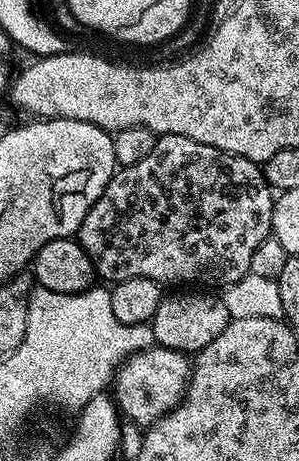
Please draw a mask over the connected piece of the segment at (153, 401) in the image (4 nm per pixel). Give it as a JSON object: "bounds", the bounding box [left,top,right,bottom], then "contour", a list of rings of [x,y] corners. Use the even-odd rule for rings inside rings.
{"bounds":[113,345,193,427],"contour":[[[155,345],[150,349],[134,353],[119,367],[113,382],[113,400],[122,416],[136,421],[140,427],[152,425],[171,409],[179,406],[191,381],[193,361],[188,354],[176,349]]]}

